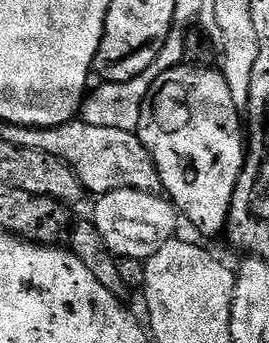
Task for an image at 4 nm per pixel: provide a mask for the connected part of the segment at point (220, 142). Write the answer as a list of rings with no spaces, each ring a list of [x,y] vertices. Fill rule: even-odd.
[[[180,64],[157,76],[143,101],[137,133],[153,156],[163,190],[166,197],[173,201],[176,211],[182,217],[184,214],[201,233],[222,235],[245,157],[241,110],[233,104],[233,92],[229,92],[229,84],[225,84],[222,69]]]

